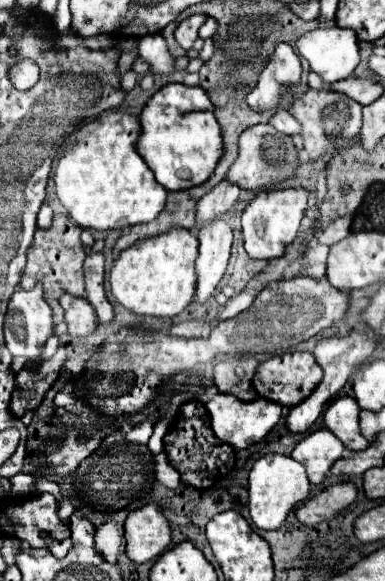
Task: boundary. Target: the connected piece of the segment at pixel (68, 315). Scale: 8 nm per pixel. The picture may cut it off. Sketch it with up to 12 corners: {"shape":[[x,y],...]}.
{"shape":[[61,296],[73,342],[91,334],[95,310],[85,298]]}

